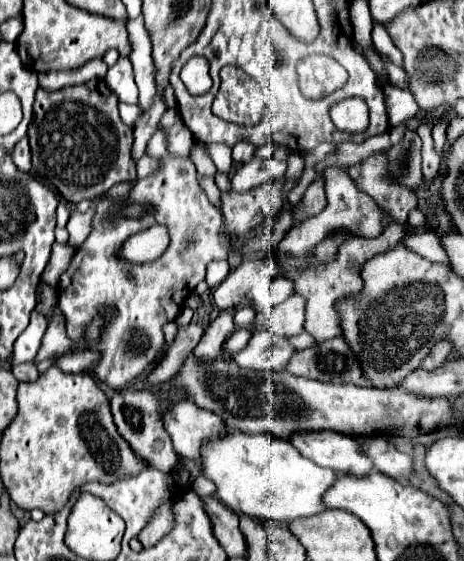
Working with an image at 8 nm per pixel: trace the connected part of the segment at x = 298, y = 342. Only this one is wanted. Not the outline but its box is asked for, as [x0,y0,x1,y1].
[287,331,315,349]

